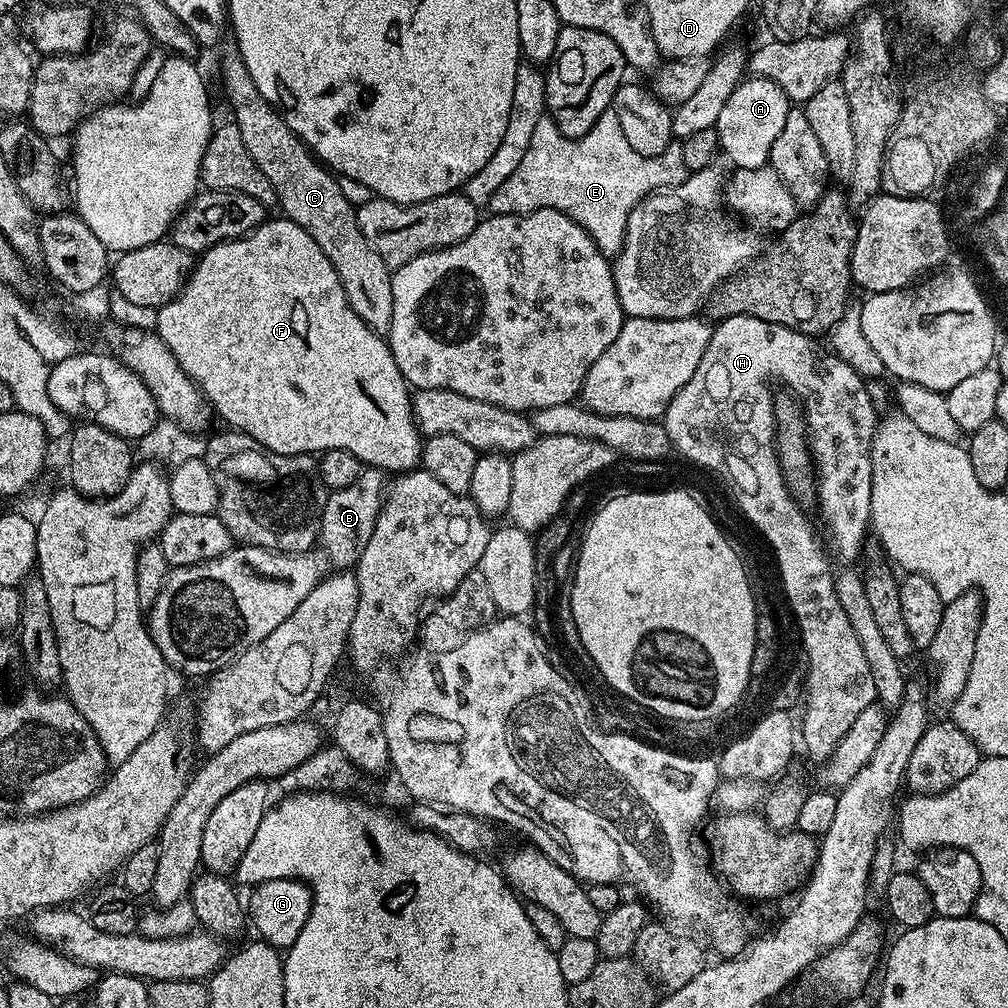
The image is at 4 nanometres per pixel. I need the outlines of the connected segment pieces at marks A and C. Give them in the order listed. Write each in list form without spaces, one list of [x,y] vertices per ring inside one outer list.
[[[749,75],[730,94],[726,106],[722,106],[722,111],[718,114],[718,122],[715,130],[718,134],[720,152],[728,155],[728,160],[736,168],[763,168],[768,164],[770,150],[774,146],[774,138],[782,134],[782,126],[786,126],[790,101],[783,92],[782,86],[776,84],[770,77]]]
[[[228,42],[220,56],[220,80],[224,83],[224,96],[232,107],[231,119],[238,130],[242,130],[242,142],[246,142],[250,158],[254,158],[254,162],[258,162],[258,170],[270,178],[270,186],[274,186],[276,191],[276,204],[284,211],[281,213],[302,226],[302,230],[306,230],[306,234],[322,246],[322,254],[330,258],[354,314],[358,314],[370,330],[387,333],[394,314],[392,272],[378,250],[374,250],[362,234],[356,208],[342,194],[337,177],[309,152],[294,130],[286,126],[280,111],[262,98],[234,42]]]

